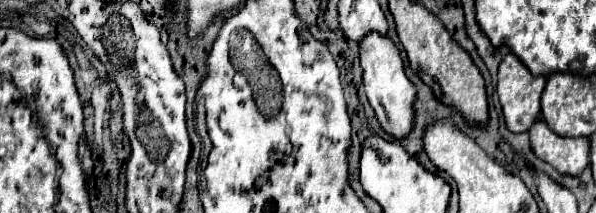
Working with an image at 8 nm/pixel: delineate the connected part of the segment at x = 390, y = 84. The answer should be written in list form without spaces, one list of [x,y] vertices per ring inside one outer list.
[[[369,31],[361,39],[359,57],[361,57],[361,67],[363,67],[365,93],[369,97],[371,107],[375,109],[375,115],[377,115],[379,123],[393,137],[405,137],[411,131],[411,125],[413,125],[415,87],[405,75],[403,61],[399,57],[399,49],[393,45],[393,41],[387,35],[381,35],[377,31]]]

